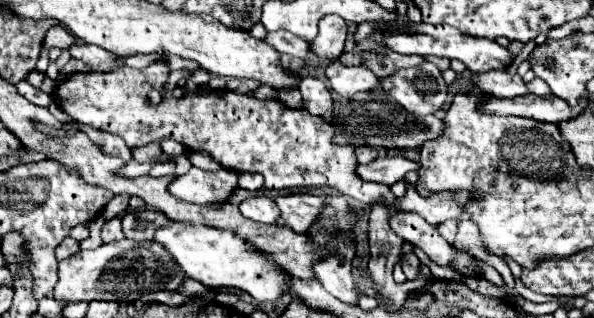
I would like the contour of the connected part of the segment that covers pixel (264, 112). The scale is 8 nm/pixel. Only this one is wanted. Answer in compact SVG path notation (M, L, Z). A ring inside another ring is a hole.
M153 62L143 70L133 70L127 66L109 70L109 72L99 72L99 70L87 70L87 72L77 72L71 74L71 78L59 82L55 86L55 102L59 104L59 108L69 114L75 122L81 124L89 124L97 130L103 132L111 132L117 134L125 140L125 144L129 148L133 146L147 146L147 144L161 144L163 140L175 140L179 144L183 144L185 148L189 148L191 152L201 152L201 154L209 154L215 162L219 162L221 166L235 170L235 172L259 172L265 176L265 188L269 190L283 190L283 188L335 188L339 194L351 196L363 204L371 204L379 198L385 198L389 210L391 210L391 218L389 224L393 228L393 232L397 236L401 236L403 240L411 242L413 246L421 248L433 262L437 262L439 266L451 266L455 270L463 270L463 268L473 268L475 278L483 278L483 270L481 264L475 256L471 256L465 250L457 250L455 246L451 246L443 236L439 236L437 228L427 224L425 220L421 220L421 216L413 216L413 212L397 212L397 208L393 208L393 200L395 196L391 194L389 186L385 184L373 184L373 182L363 182L357 174L357 158L355 158L355 148L353 146L339 146L333 142L335 136L335 128L333 124L321 120L319 116L313 116L301 108L289 108L285 106L281 100L259 100L247 94L239 94L233 90L211 90L209 94L187 94L181 98L175 98L173 92L165 90L165 82L169 78L169 66L167 62ZM151 90L157 90L161 94L161 102L159 104L149 104L147 102L147 94Z

